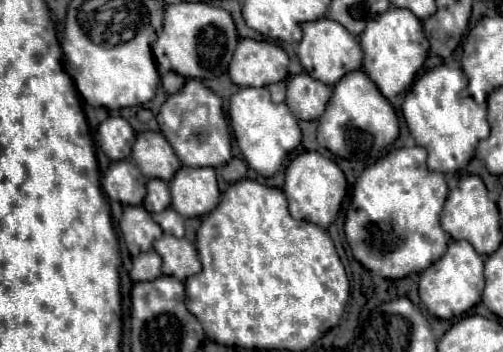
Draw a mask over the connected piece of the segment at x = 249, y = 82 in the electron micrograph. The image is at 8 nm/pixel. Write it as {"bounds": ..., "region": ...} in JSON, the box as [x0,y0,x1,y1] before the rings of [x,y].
{"bounds":[229,39,289,87],"region":[[[239,39],[237,53],[233,53],[233,65],[229,65],[229,77],[239,87],[267,87],[287,79],[287,65],[289,57],[279,45]]]}

